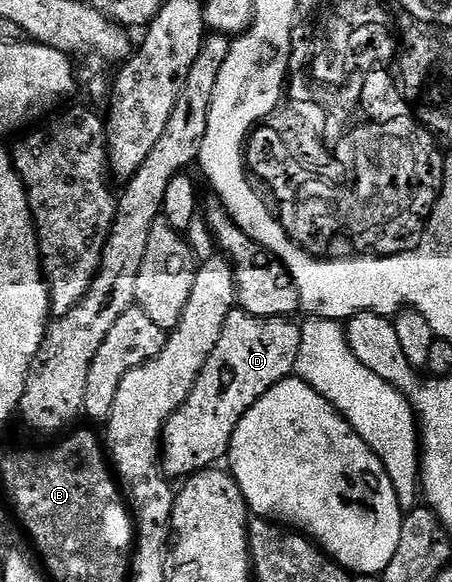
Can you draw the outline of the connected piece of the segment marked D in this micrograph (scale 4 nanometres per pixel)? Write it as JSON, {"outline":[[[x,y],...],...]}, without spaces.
{"outline":[[[233,309],[221,328],[217,348],[193,384],[193,392],[179,411],[163,425],[161,465],[168,479],[186,479],[200,470],[214,467],[218,458],[228,457],[233,432],[245,412],[269,388],[295,374],[297,352],[301,346],[300,327],[286,318],[258,318]]]}

